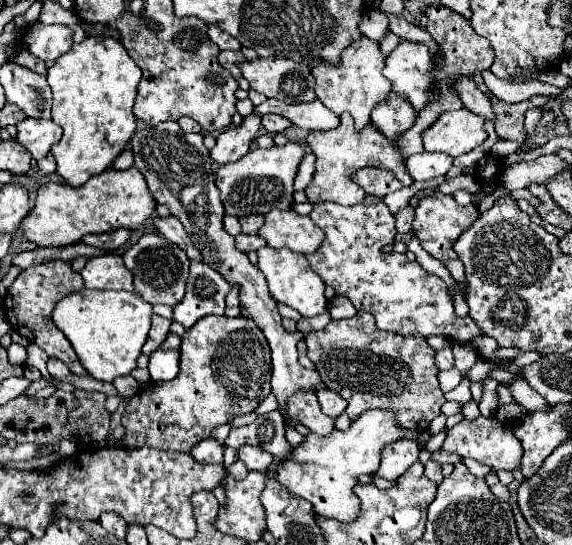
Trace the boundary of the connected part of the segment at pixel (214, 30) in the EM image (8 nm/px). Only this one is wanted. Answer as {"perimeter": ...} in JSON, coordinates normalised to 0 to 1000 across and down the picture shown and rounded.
{"perimeter":[[[364,46],[364,68],[367,68],[367,75],[374,75],[385,90],[406,90],[406,94],[420,94],[420,79],[406,68],[406,64],[399,64],[399,61],[392,61],[388,53],[381,53],[378,46]]]}

